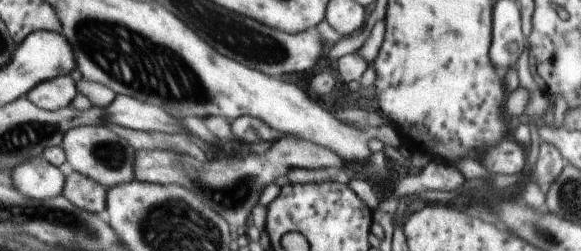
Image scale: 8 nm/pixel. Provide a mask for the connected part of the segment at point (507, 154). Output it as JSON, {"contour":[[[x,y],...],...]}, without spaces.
{"contour":[[[501,141],[495,149],[489,149],[483,167],[489,173],[501,173],[501,175],[513,175],[523,171],[525,165],[525,151],[517,141]]]}

